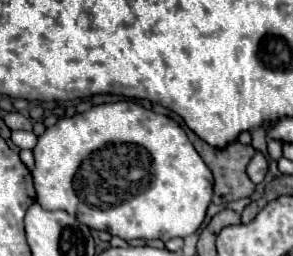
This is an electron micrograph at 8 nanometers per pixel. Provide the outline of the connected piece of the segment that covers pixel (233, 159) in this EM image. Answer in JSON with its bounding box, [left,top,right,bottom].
[153,104,255,204]

